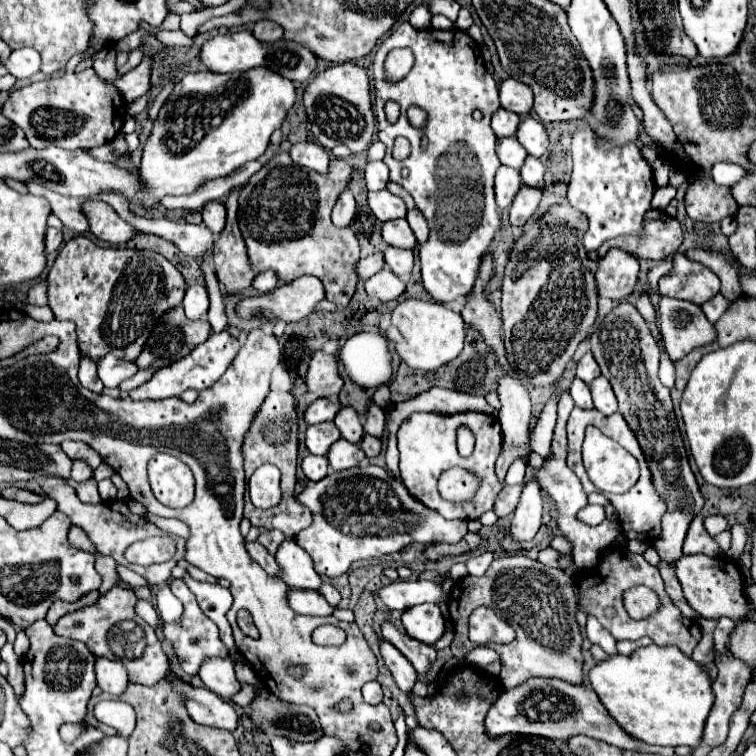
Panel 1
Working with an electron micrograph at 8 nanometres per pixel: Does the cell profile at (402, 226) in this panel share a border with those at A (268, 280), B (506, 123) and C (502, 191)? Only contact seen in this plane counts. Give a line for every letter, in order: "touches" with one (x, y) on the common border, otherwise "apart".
A: apart
B: apart
C: apart

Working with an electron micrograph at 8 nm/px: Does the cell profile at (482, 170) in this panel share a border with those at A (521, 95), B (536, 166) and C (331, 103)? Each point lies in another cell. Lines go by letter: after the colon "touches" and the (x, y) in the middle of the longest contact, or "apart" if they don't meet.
A: touches (498, 96)
B: apart
C: touches (373, 105)

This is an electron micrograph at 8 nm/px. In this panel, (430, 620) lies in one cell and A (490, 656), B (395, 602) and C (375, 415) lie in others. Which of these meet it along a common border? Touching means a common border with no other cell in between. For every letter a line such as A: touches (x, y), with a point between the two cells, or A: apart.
A: apart
B: touches (429, 603)
C: apart

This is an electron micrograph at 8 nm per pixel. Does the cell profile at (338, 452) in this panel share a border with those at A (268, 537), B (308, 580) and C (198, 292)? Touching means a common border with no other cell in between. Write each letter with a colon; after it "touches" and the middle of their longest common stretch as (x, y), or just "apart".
A: apart
B: apart
C: apart

